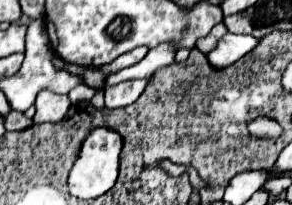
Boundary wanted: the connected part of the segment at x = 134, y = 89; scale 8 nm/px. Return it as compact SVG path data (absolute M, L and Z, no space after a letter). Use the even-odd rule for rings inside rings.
M134 79L134 81L124 81L120 85L114 85L114 87L106 87L104 89L106 107L118 109L118 107L126 107L126 105L134 103L142 95L146 85L148 85L146 79Z

